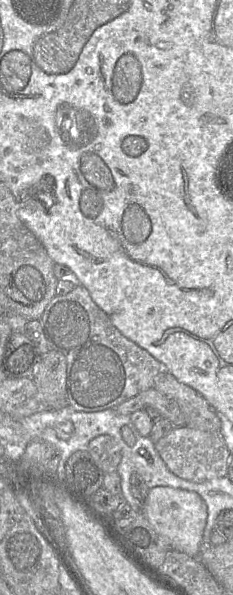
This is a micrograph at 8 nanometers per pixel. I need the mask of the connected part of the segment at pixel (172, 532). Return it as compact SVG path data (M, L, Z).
M156 486L149 489L141 513L172 549L191 557L199 557L204 547L204 530L208 516L207 505L199 494L179 488Z

